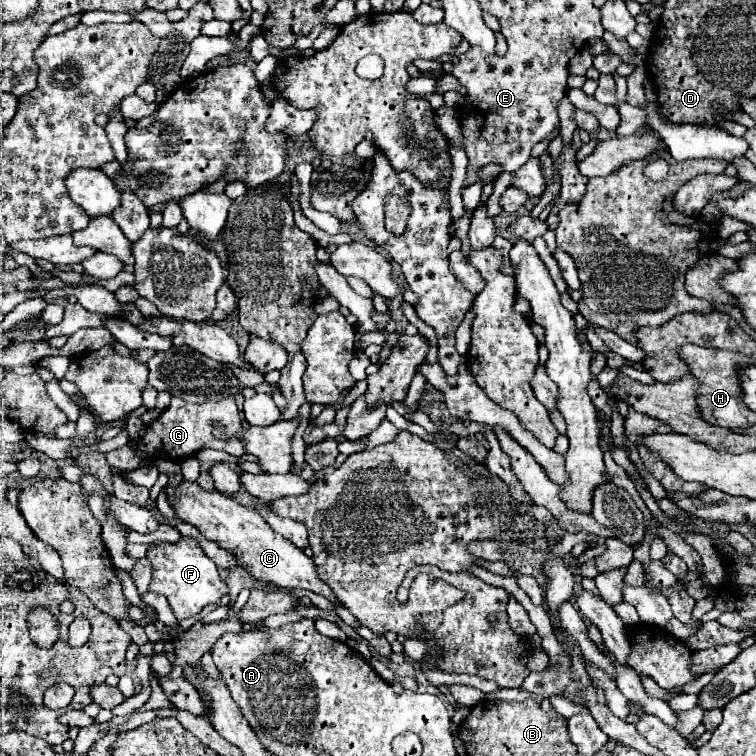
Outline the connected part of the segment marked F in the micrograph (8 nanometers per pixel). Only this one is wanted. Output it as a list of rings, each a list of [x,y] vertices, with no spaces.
[[[181,536],[181,540],[175,544],[163,542],[157,548],[151,548],[147,556],[151,558],[153,564],[153,578],[149,584],[149,592],[163,594],[169,600],[177,620],[195,616],[203,606],[219,602],[219,598],[227,592],[227,584],[219,578],[215,562],[207,558],[199,542],[191,536]]]

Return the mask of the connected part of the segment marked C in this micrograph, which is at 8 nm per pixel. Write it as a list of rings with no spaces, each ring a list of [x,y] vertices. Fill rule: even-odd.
[[[183,480],[181,486],[177,486],[177,488],[167,488],[167,496],[175,496],[175,502],[171,502],[171,506],[175,508],[177,518],[197,526],[201,530],[201,534],[205,538],[217,542],[219,548],[235,552],[239,566],[247,566],[251,576],[255,576],[259,580],[275,582],[281,588],[311,590],[315,594],[325,596],[327,600],[331,600],[335,604],[341,604],[337,600],[337,596],[333,594],[333,590],[329,588],[329,584],[317,574],[315,562],[309,556],[305,556],[305,552],[301,548],[293,546],[287,538],[281,538],[281,534],[273,532],[255,510],[243,508],[237,500],[233,500],[217,490],[207,492],[201,486],[197,486],[195,482],[187,482],[187,480]]]

